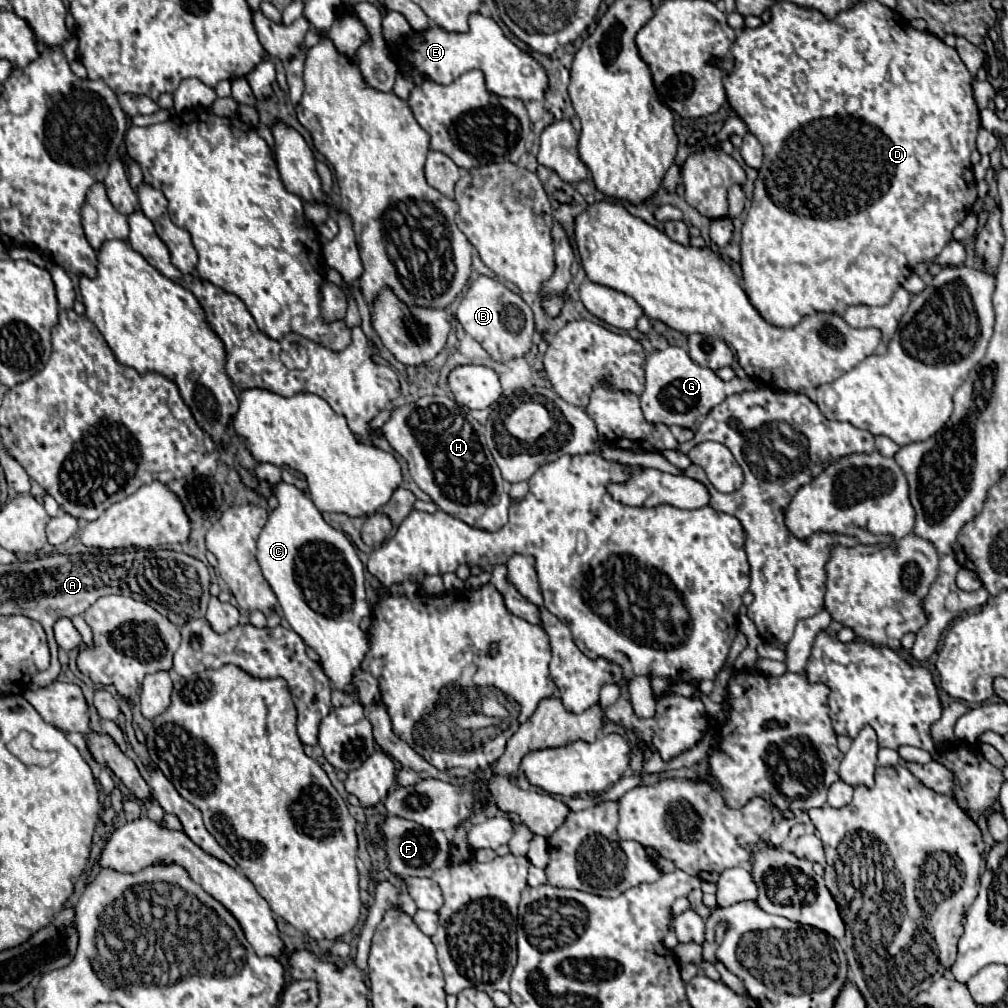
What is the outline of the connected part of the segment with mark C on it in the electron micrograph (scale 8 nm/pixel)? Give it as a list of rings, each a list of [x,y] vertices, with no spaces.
[[[280,482],[276,486],[276,498],[278,508],[270,512],[258,538],[256,560],[262,576],[274,590],[292,630],[306,646],[318,652],[326,676],[338,690],[352,692],[350,680],[354,670],[360,668],[362,654],[366,654],[366,634],[358,624],[364,616],[370,616],[370,602],[364,590],[364,566],[346,534],[328,526],[304,492]]]

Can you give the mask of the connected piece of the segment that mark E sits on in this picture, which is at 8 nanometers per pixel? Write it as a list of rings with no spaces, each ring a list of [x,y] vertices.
[[[478,12],[470,16],[470,30],[466,34],[446,32],[442,28],[430,28],[422,34],[420,32],[412,34],[408,38],[408,44],[398,44],[398,48],[394,48],[392,54],[402,68],[406,62],[412,62],[422,76],[438,84],[450,84],[464,72],[478,68],[484,72],[486,88],[498,96],[506,98],[512,96],[522,102],[544,100],[548,88],[548,76],[544,66],[536,62],[530,54],[520,50],[492,18],[484,18]]]

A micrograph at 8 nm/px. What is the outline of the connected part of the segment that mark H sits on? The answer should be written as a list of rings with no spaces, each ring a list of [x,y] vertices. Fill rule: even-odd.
[[[426,396],[408,406],[394,408],[392,418],[382,426],[382,434],[386,436],[388,444],[408,462],[410,476],[414,478],[418,488],[424,490],[440,510],[460,518],[468,526],[474,526],[486,532],[496,532],[508,522],[510,496],[504,490],[504,480],[500,476],[496,462],[492,460],[492,456],[488,460],[490,452],[484,440],[484,426],[478,424],[472,418],[472,414],[466,408],[458,406],[452,398]]]

